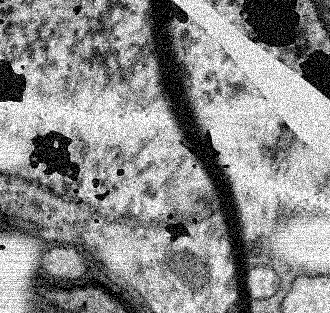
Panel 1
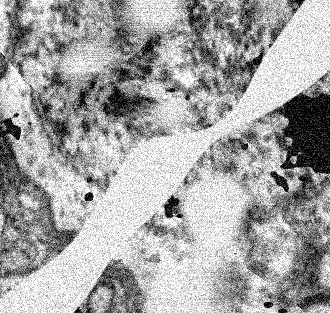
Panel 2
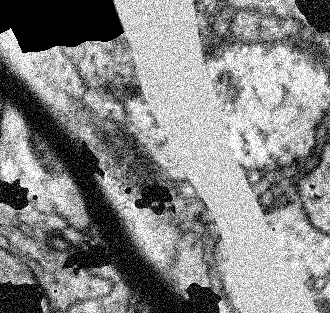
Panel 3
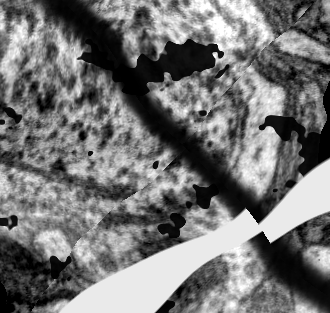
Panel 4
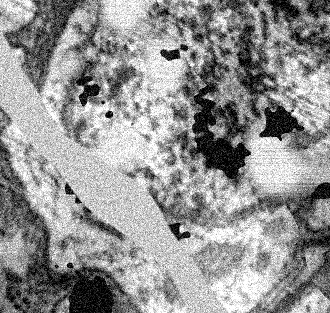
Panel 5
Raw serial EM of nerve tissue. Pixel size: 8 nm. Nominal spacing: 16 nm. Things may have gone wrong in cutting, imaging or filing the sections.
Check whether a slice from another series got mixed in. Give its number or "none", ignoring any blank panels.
3

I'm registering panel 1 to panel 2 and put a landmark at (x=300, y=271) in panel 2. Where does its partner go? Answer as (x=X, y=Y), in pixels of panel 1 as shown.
(x=98, y=259)

